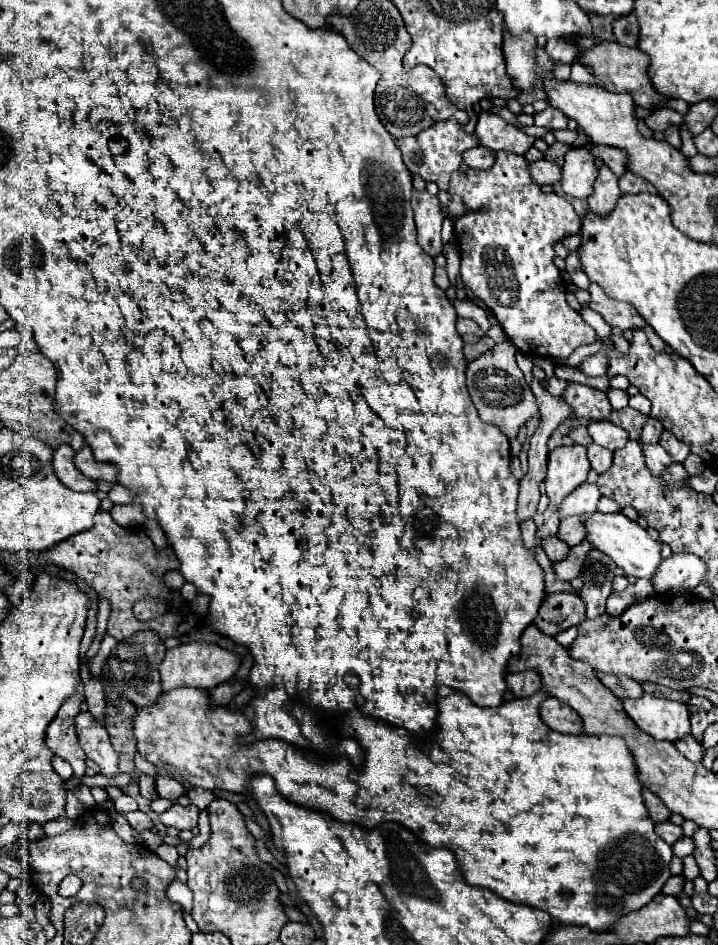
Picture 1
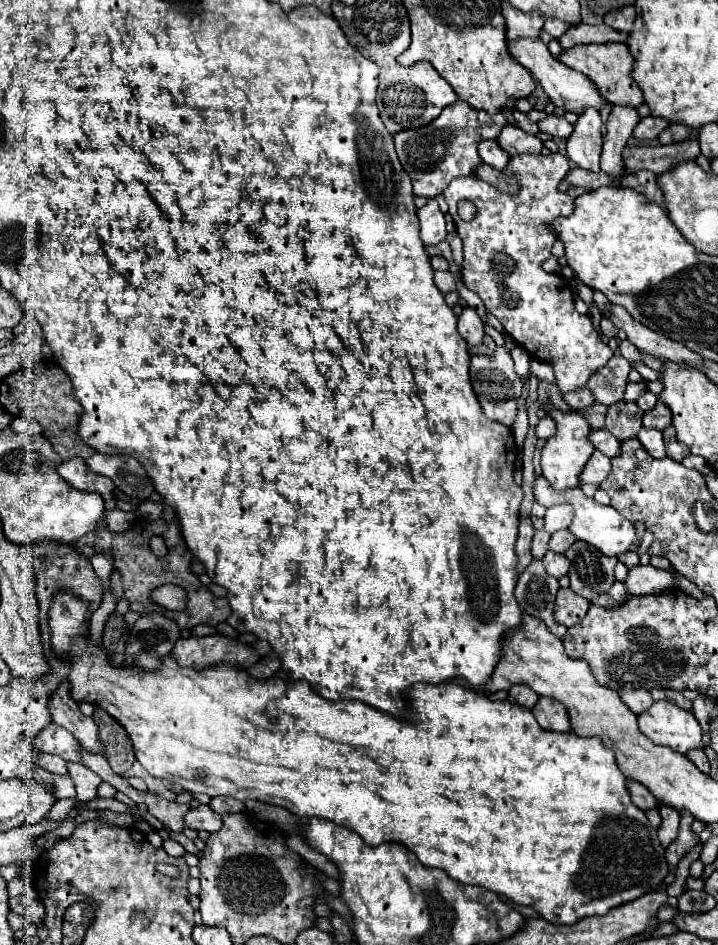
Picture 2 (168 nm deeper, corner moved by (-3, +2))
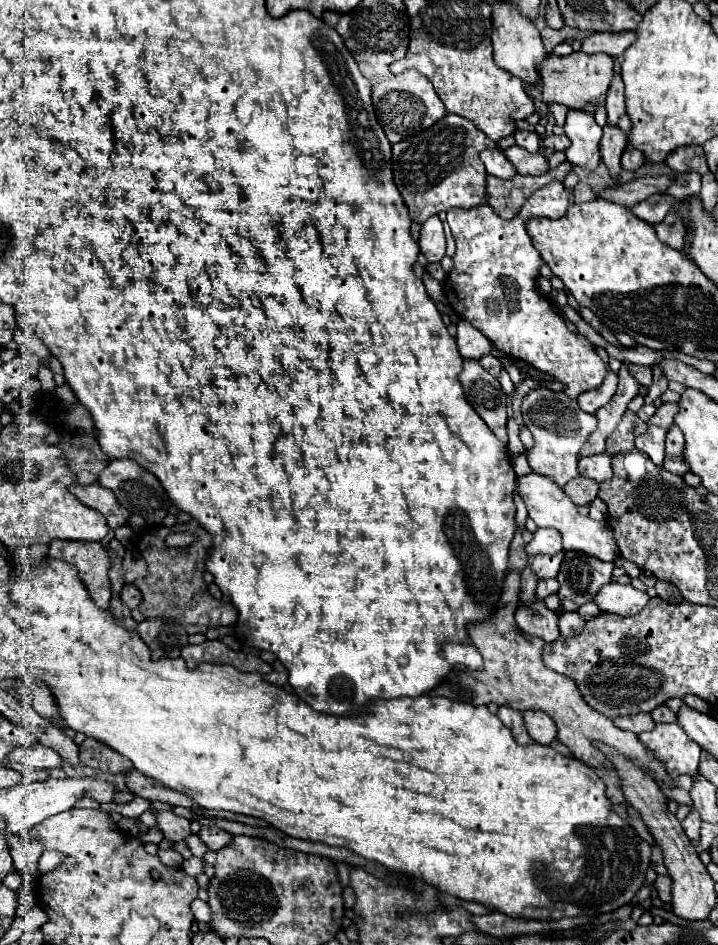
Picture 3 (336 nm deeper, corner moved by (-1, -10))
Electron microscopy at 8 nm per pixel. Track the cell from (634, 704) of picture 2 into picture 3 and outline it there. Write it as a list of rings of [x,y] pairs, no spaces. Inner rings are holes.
[[[639,713],[639,715],[629,715],[629,717],[619,717],[613,721],[615,727],[623,729],[623,731],[631,731],[635,735],[643,733],[643,731],[651,731],[655,727],[655,721],[651,719],[649,713]]]

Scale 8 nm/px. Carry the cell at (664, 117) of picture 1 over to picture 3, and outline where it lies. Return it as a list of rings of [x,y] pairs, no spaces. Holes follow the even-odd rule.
[[[627,147],[623,157],[621,157],[621,165],[625,171],[637,171],[641,165],[643,165],[643,153],[639,149],[633,149],[633,147]]]

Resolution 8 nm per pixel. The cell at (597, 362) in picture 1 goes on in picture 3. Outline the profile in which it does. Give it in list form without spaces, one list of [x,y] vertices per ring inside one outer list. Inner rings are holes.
[[[555,181],[555,183],[549,183],[543,189],[535,191],[523,203],[519,213],[511,221],[501,219],[489,205],[479,205],[479,207],[467,209],[467,211],[459,211],[459,209],[447,211],[447,223],[455,237],[457,253],[453,257],[453,269],[443,283],[443,291],[445,291],[449,305],[457,311],[457,315],[461,319],[467,319],[475,329],[479,329],[503,355],[507,355],[509,359],[525,361],[531,367],[535,367],[537,371],[543,371],[543,373],[555,377],[557,381],[561,381],[565,385],[565,393],[575,399],[583,391],[589,391],[589,389],[595,389],[601,385],[601,381],[607,375],[607,365],[599,359],[599,355],[595,353],[595,347],[585,337],[573,335],[565,327],[561,313],[543,295],[539,295],[535,281],[537,281],[537,271],[541,267],[541,259],[525,231],[525,223],[531,217],[559,219],[565,215],[567,207],[569,207],[569,195],[567,195],[563,183]]]

